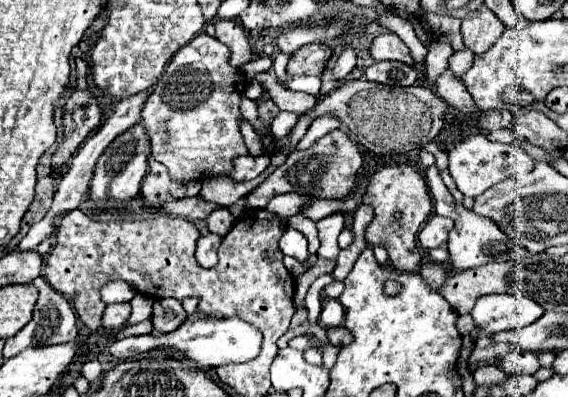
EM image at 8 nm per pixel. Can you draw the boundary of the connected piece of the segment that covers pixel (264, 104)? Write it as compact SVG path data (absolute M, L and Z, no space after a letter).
M260 100L258 102L258 118L262 120L262 124L266 124L266 128L270 128L270 120L274 120L274 116L278 116L278 106L274 104L274 100Z

